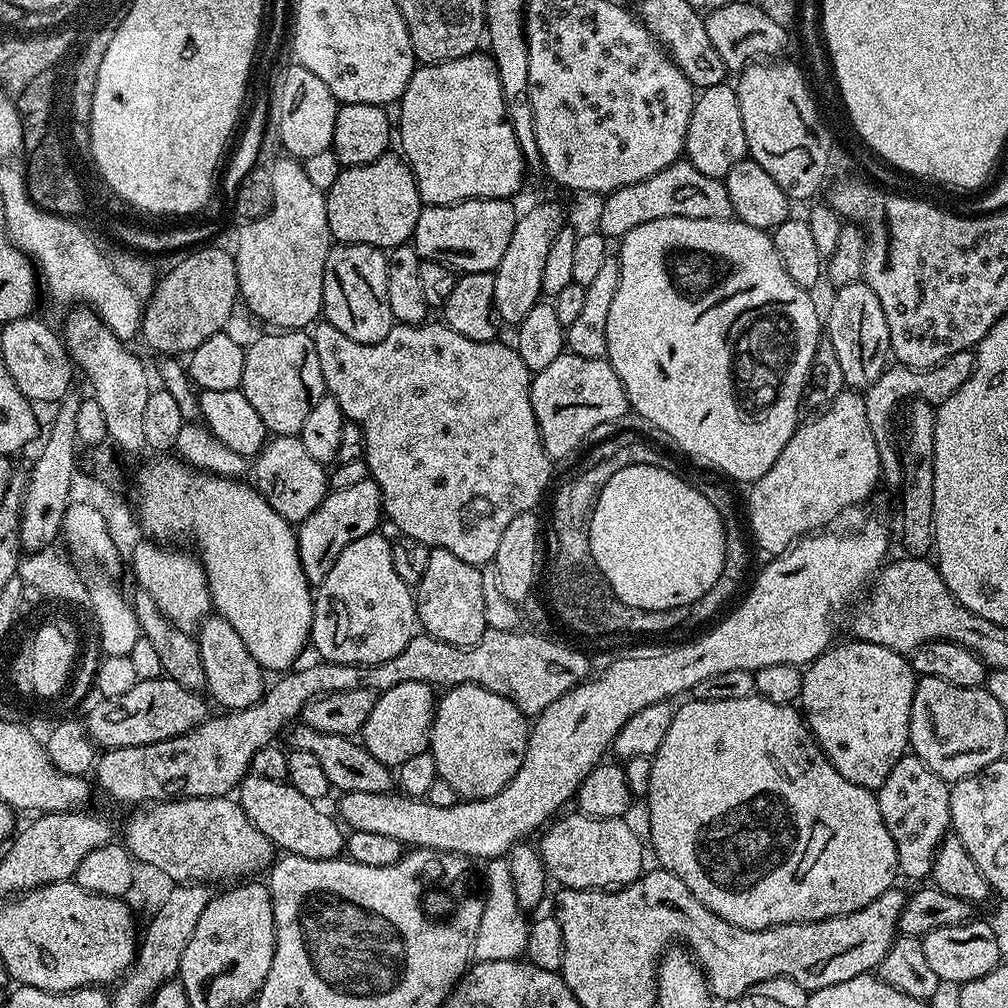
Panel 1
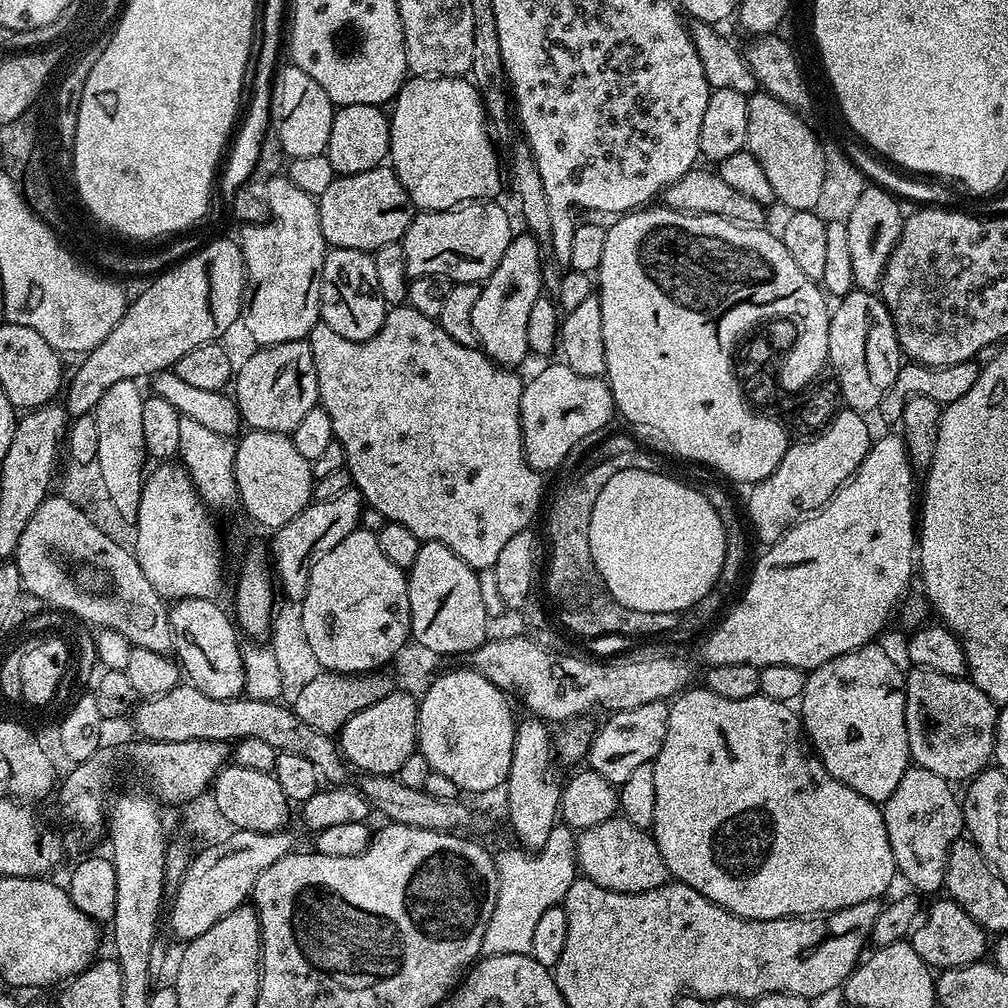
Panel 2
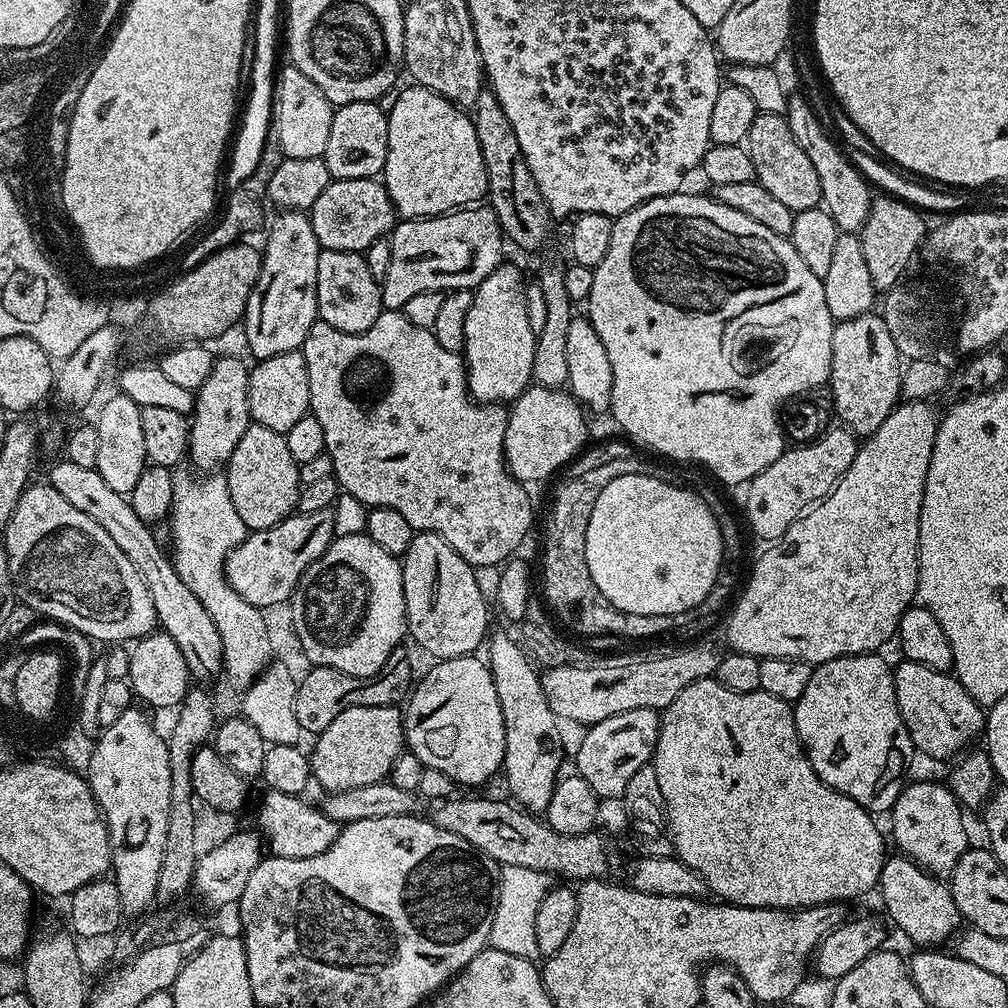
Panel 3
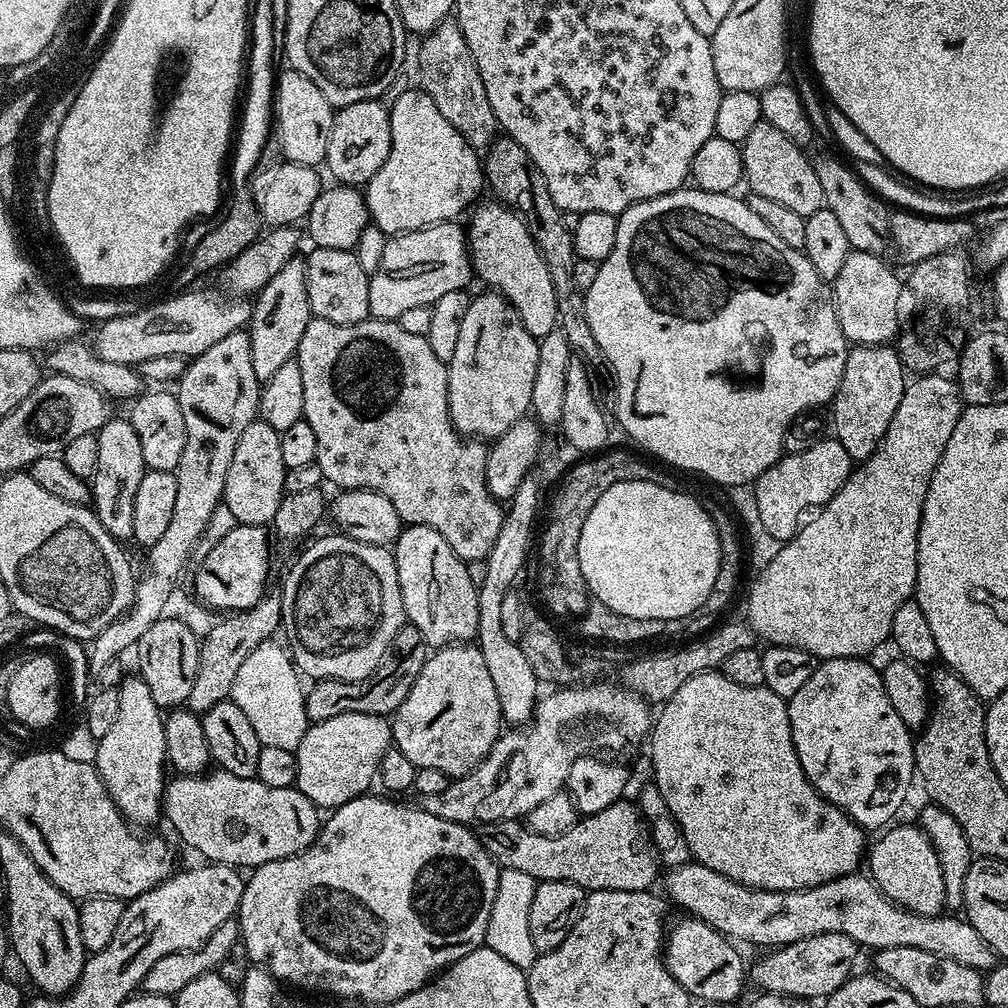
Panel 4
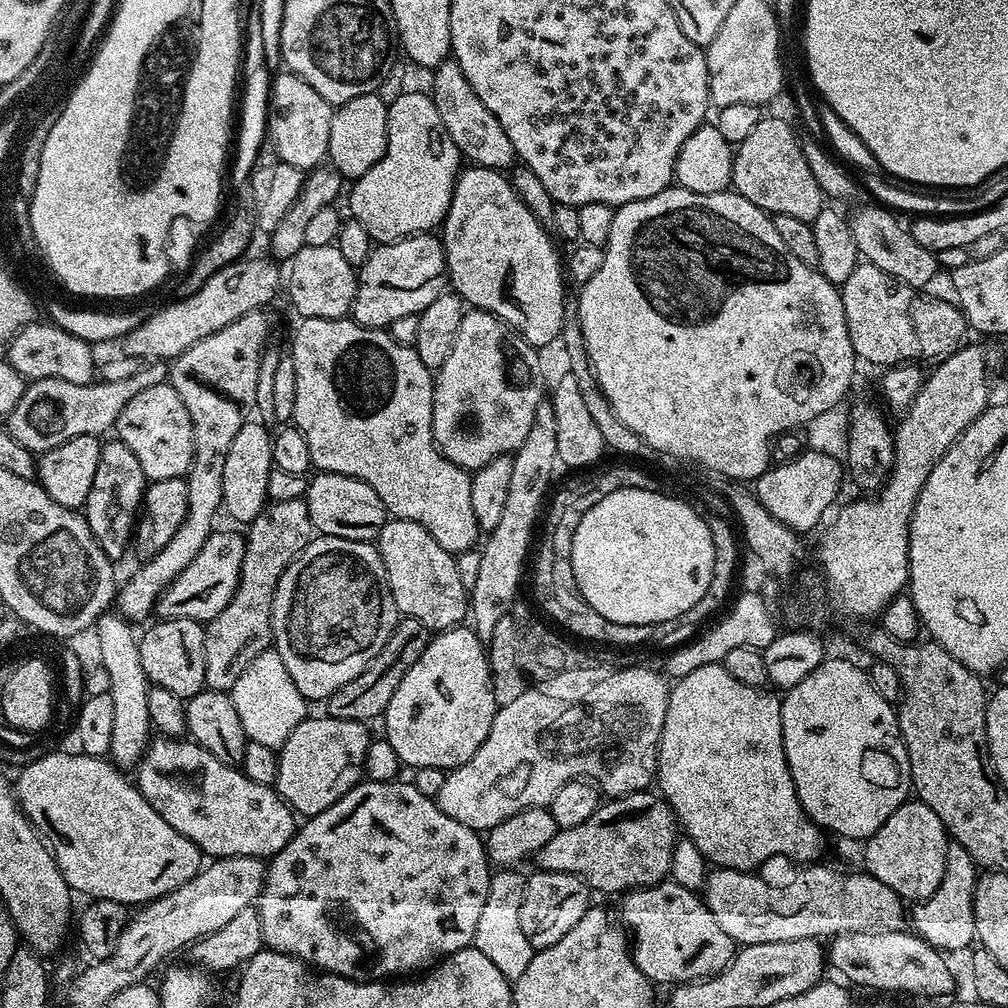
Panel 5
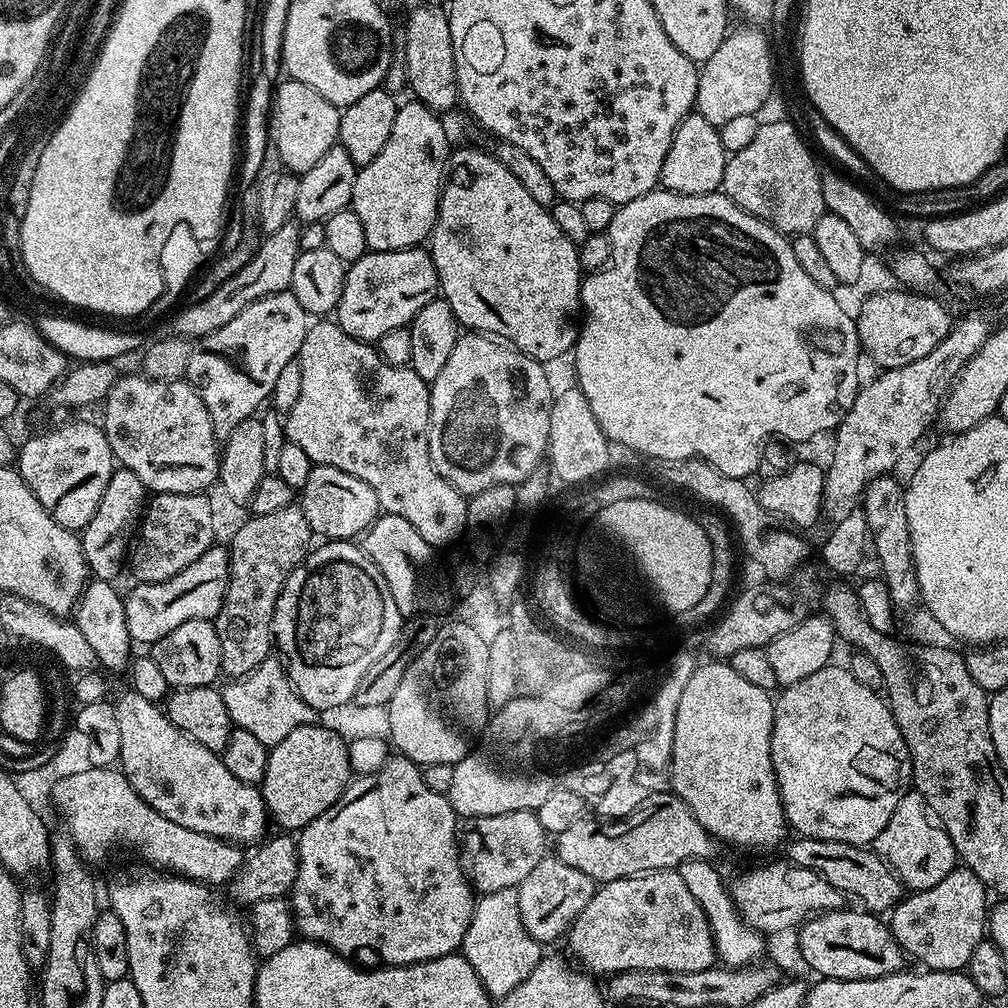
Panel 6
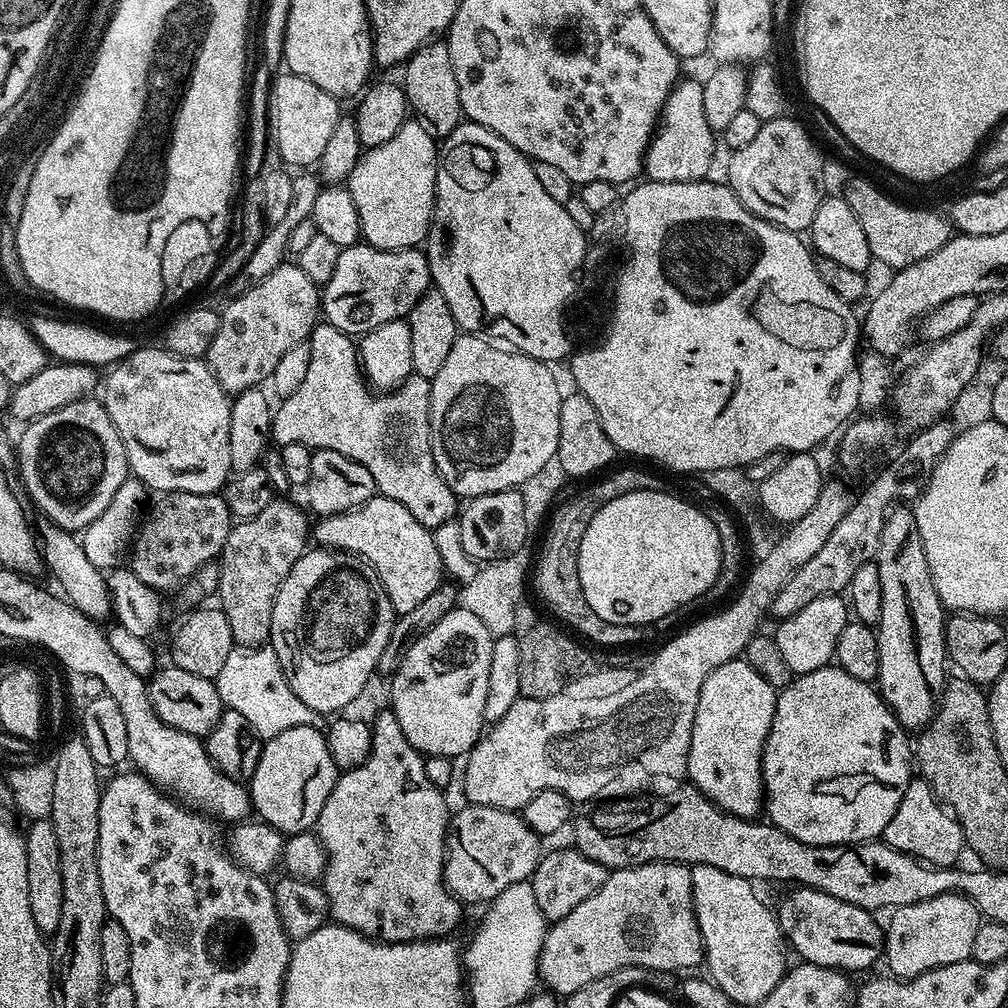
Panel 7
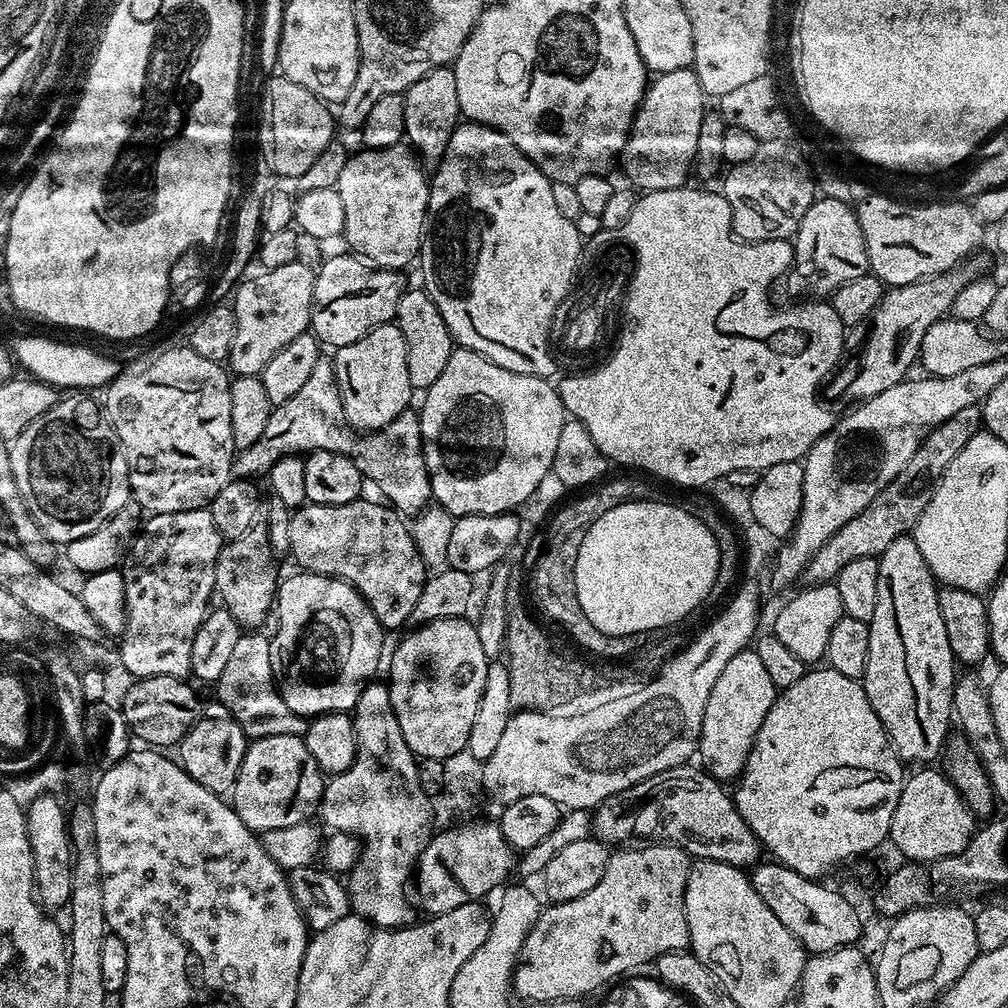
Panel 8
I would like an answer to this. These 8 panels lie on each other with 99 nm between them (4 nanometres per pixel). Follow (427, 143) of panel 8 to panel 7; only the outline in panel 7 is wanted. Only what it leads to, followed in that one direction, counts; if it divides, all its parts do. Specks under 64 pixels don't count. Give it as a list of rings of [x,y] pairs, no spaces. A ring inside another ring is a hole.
[[[429,42],[419,48],[403,65],[402,87],[408,107],[418,117],[421,124],[437,138],[452,136],[462,123],[460,99],[458,98],[458,78],[454,78],[454,66],[450,62],[447,43]]]

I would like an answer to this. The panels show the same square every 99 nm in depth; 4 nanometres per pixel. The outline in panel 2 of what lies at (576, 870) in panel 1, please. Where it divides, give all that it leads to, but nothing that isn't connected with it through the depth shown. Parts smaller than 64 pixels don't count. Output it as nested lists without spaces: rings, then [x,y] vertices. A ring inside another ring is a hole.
[[[613,818],[598,826],[583,829],[576,836],[575,854],[576,863],[583,879],[593,880],[595,884],[611,892],[645,892],[669,883],[670,880],[668,867],[666,862],[662,862],[662,854],[658,850],[656,841],[645,829],[634,826],[623,818]]]

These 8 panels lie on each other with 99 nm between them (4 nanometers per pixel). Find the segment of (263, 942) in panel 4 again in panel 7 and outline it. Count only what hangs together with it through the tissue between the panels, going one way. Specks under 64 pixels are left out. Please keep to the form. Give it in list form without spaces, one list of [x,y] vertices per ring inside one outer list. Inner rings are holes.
[[[390,710],[378,713],[370,727],[372,749],[366,762],[337,779],[314,825],[326,857],[322,887],[329,917],[343,928],[390,944],[447,937],[460,920],[462,904],[444,883],[444,841],[450,819],[445,793],[426,778],[425,757],[410,746]]]

